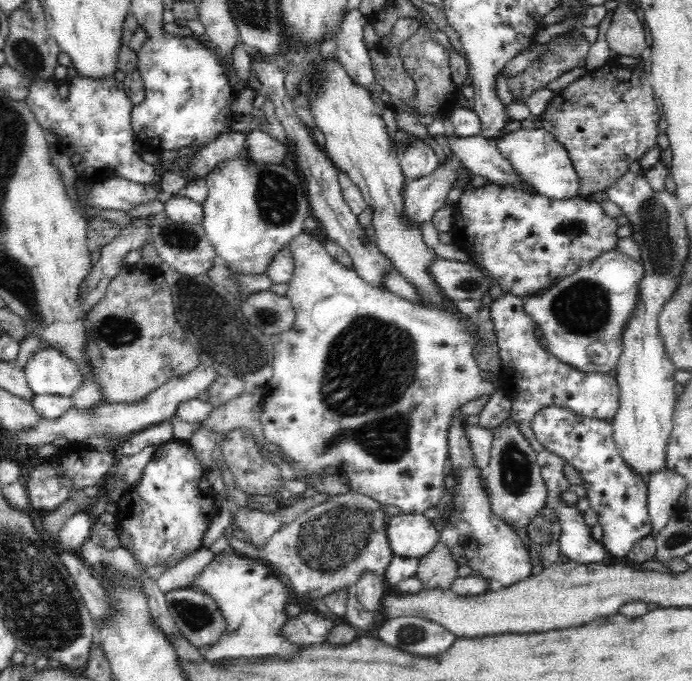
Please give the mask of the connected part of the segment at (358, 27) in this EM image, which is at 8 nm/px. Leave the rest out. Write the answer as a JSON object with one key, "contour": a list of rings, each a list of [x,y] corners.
{"contour":[[[358,8],[349,11],[348,18],[342,21],[339,34],[335,38],[337,61],[344,67],[350,78],[358,86],[372,92],[377,80],[373,64],[363,39],[363,28],[366,16]]]}

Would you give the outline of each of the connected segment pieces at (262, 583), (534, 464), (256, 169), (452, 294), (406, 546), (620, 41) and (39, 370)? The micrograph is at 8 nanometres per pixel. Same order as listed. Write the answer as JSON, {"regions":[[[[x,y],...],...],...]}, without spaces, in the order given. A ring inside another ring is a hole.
{"regions":[[[[218,553],[212,564],[205,568],[194,582],[199,592],[208,593],[218,603],[222,616],[226,619],[225,633],[217,643],[203,652],[208,662],[218,664],[224,658],[254,658],[254,656],[292,656],[302,650],[302,646],[288,642],[281,634],[282,625],[288,620],[285,607],[292,602],[292,590],[288,590],[278,576],[266,568],[262,562],[248,560],[230,554]]],[[[510,418],[502,420],[495,429],[494,440],[491,442],[490,466],[485,474],[491,509],[496,517],[502,519],[515,531],[525,530],[546,507],[547,486],[543,480],[542,468],[530,443],[522,437],[520,426]]],[[[242,156],[233,159],[223,159],[205,177],[208,194],[204,200],[204,216],[202,228],[216,251],[219,261],[238,275],[267,274],[268,265],[277,252],[299,235],[304,228],[304,220],[310,216],[308,198],[304,198],[303,182],[300,176],[286,170],[284,165],[274,163],[260,163],[256,166],[246,164]]],[[[436,258],[429,266],[429,271],[443,295],[454,302],[481,302],[495,283],[493,276],[483,266],[472,261]]],[[[404,514],[388,518],[385,525],[393,556],[422,558],[439,540],[440,533],[431,520],[422,514]]],[[[617,3],[606,36],[610,49],[633,59],[649,45],[646,25],[638,19],[635,7],[625,3]]],[[[36,348],[28,356],[25,375],[28,387],[36,396],[73,398],[84,382],[82,370],[56,349]]]]}

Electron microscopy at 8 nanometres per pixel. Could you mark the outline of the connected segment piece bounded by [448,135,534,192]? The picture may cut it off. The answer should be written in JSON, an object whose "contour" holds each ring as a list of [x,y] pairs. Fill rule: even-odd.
{"contour":[[[452,135],[448,140],[451,152],[459,156],[463,166],[475,175],[486,178],[486,182],[534,192],[534,188],[519,177],[511,162],[502,156],[494,142],[491,143],[482,135],[468,138]]]}

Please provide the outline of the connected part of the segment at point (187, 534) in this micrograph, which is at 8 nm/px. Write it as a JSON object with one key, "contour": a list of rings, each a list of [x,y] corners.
{"contour":[[[172,440],[158,445],[155,448],[152,459],[148,462],[141,477],[134,486],[124,490],[120,498],[115,502],[117,510],[111,518],[112,528],[117,532],[118,539],[125,536],[128,540],[120,546],[124,546],[131,552],[134,561],[143,568],[150,566],[164,566],[160,573],[165,574],[170,568],[189,556],[192,556],[202,545],[202,538],[216,515],[215,492],[206,479],[207,473],[196,459],[194,451],[188,442]]]}

